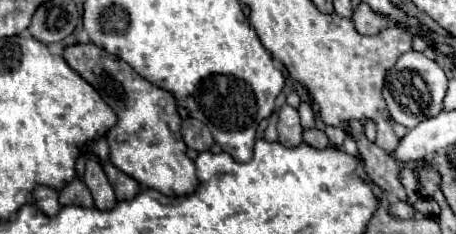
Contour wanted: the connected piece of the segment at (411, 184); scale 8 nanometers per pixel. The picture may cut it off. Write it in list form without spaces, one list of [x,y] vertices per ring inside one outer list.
[[[403,167],[399,171],[399,179],[401,179],[407,195],[415,197],[415,193],[419,191],[419,175],[417,175],[417,171],[413,171],[411,167]]]

